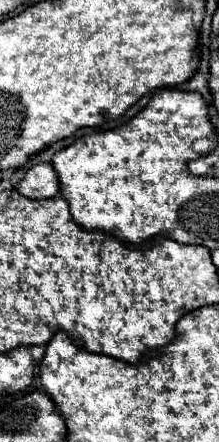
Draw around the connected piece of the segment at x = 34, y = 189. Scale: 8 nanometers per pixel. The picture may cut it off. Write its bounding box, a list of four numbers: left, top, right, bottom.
[18,163,58,199]

